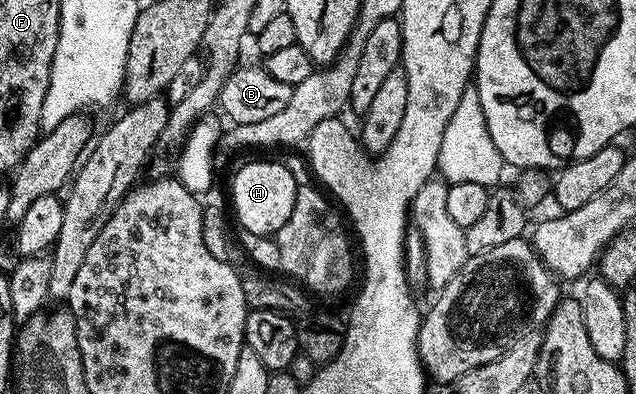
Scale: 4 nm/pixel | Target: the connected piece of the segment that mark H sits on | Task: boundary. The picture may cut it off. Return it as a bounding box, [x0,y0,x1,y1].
[231,160,298,237]

